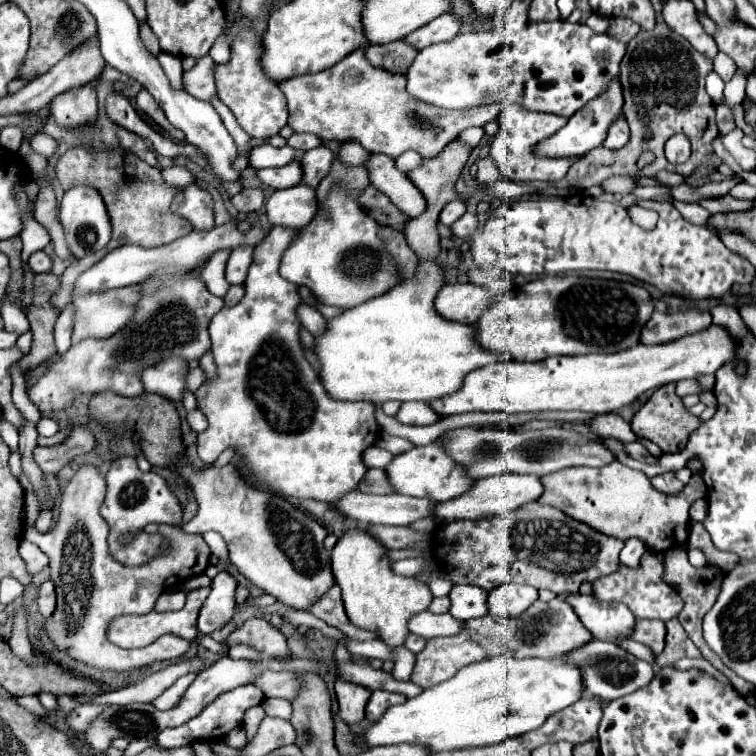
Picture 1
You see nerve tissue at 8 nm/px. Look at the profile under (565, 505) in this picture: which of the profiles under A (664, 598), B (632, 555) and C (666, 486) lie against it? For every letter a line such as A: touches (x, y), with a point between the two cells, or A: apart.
A: touches (654, 552)
B: touches (639, 539)
C: touches (664, 493)

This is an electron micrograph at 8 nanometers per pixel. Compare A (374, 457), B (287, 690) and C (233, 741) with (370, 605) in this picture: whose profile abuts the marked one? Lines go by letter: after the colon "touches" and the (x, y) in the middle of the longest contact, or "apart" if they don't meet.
A: apart
B: apart
C: apart

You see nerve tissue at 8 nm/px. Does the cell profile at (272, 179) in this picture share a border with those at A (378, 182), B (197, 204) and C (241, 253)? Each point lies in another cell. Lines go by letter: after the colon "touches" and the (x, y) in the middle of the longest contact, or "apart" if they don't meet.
A: apart
B: apart
C: apart

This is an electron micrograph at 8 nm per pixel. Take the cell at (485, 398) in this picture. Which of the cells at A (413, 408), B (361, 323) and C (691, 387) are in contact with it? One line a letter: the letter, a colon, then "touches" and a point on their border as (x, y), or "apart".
A: touches (433, 409)
B: touches (464, 377)
C: touches (685, 378)

